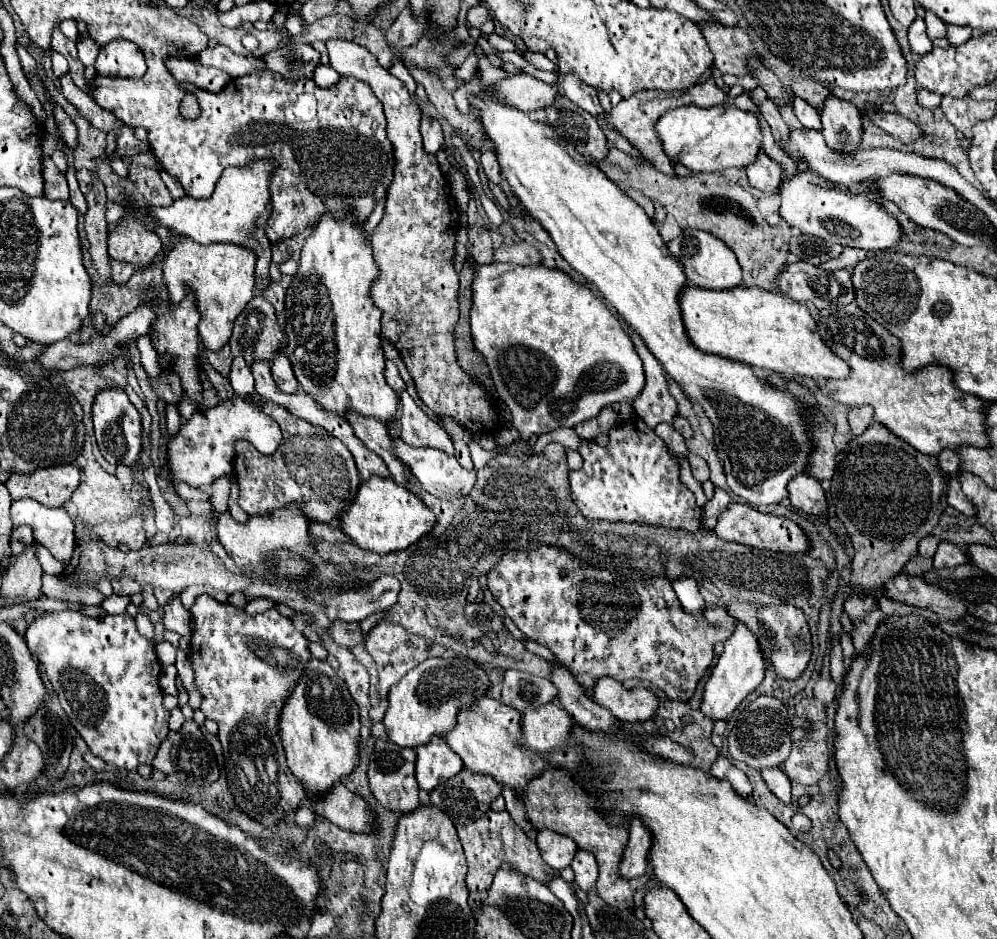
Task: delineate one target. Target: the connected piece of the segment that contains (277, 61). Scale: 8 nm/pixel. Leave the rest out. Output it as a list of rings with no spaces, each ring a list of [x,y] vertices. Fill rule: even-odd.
[[[272,23],[280,33],[280,43],[274,51],[264,53],[260,61],[264,63],[266,71],[282,75],[286,81],[294,79],[312,79],[314,67],[320,63],[320,53],[310,45],[294,43],[288,39],[288,31],[284,23]]]

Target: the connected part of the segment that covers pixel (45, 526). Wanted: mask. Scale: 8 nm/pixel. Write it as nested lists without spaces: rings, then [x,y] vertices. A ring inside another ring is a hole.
[[[34,499],[12,501],[10,507],[13,529],[21,523],[28,523],[34,531],[36,543],[44,545],[52,557],[66,567],[74,553],[74,523],[66,509],[50,509]]]

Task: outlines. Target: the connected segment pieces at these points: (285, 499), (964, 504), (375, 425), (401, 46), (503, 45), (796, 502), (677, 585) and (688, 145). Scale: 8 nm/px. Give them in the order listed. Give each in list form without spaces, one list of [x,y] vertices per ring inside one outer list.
[[[264,401],[264,413],[280,425],[284,439],[278,453],[272,455],[262,455],[248,441],[236,443],[234,473],[240,487],[238,505],[248,515],[262,515],[262,511],[268,513],[272,509],[286,507],[288,503],[298,503],[298,507],[312,521],[328,523],[336,519],[336,515],[354,501],[360,485],[350,451],[340,439],[334,439],[328,431],[322,431],[322,427],[314,427],[312,423],[290,415],[290,411],[278,407],[276,403]]]
[[[950,475],[948,477],[948,491],[946,491],[946,501],[950,507],[954,507],[956,511],[972,517],[976,511],[972,507],[972,503],[964,497],[962,489],[960,489],[960,481],[958,481],[958,475]]]
[[[348,411],[346,419],[352,423],[352,429],[356,433],[356,437],[370,449],[374,451],[378,457],[382,457],[382,461],[386,463],[388,471],[392,473],[392,479],[398,485],[404,485],[404,473],[406,469],[402,467],[402,463],[398,463],[398,459],[394,459],[394,443],[388,435],[388,427],[382,425],[378,419],[370,419],[370,417],[360,417],[354,415],[354,411]]]
[[[406,7],[406,9],[402,9],[402,13],[394,21],[394,25],[386,31],[386,41],[394,53],[392,67],[388,71],[406,85],[406,89],[412,93],[412,97],[416,93],[416,83],[404,65],[404,49],[412,47],[424,35],[424,29],[426,29],[426,19],[412,17],[410,7]]]
[[[490,33],[488,35],[488,43],[496,49],[496,51],[514,51],[514,43],[510,39],[504,39],[498,33]]]
[[[798,473],[788,483],[788,499],[794,509],[810,513],[810,515],[824,515],[826,511],[826,497],[820,483],[808,473]]]
[[[676,579],[672,583],[672,589],[674,593],[678,595],[680,603],[682,603],[682,609],[690,615],[702,615],[702,609],[704,609],[704,599],[698,591],[698,583],[694,579]]]
[[[714,105],[710,109],[700,107],[678,107],[666,111],[654,125],[658,139],[662,139],[662,149],[670,161],[678,161],[694,173],[720,171],[728,167],[746,167],[754,163],[760,145],[762,131],[758,119],[752,113],[740,111],[736,105]]]

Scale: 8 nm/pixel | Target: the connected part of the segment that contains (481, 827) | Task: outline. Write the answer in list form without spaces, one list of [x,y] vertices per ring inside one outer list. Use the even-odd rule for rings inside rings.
[[[488,809],[482,819],[474,821],[474,823],[468,823],[468,825],[456,825],[456,831],[458,831],[460,843],[462,843],[464,855],[466,855],[466,859],[468,859],[466,885],[468,885],[468,891],[472,891],[472,893],[482,893],[482,891],[486,891],[486,889],[492,885],[494,873],[498,871],[498,867],[500,867],[502,863],[510,863],[514,869],[518,869],[518,871],[524,873],[524,875],[534,877],[534,879],[540,881],[540,883],[546,883],[546,879],[558,875],[558,871],[550,869],[550,867],[542,861],[540,851],[538,851],[538,847],[536,847],[536,841],[530,839],[530,837],[512,821],[512,817],[508,815],[508,811],[496,813],[496,811]]]

